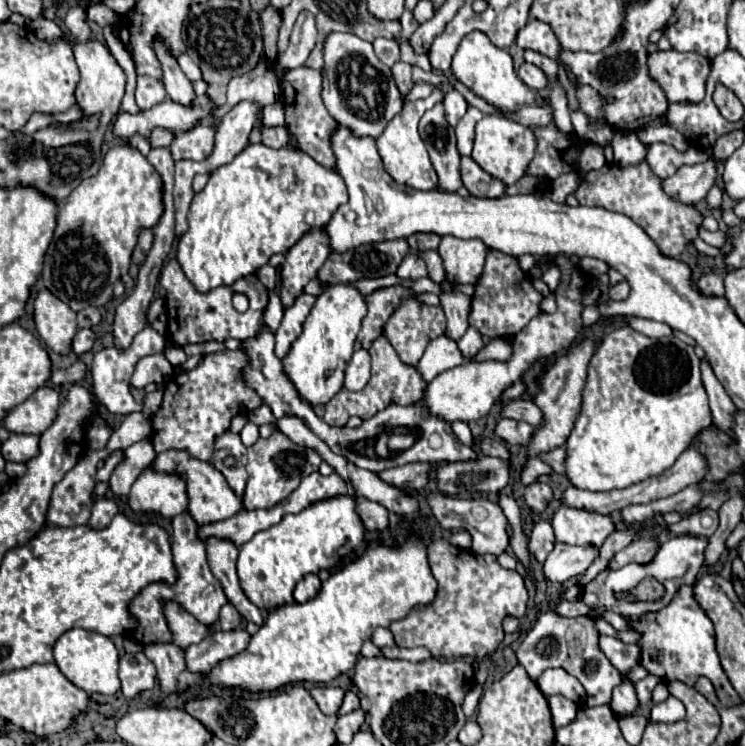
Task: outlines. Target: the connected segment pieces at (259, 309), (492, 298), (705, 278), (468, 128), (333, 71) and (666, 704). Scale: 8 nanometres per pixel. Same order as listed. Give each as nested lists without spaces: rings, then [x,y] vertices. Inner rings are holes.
[[[170,258],[160,274],[160,284],[166,288],[166,310],[168,310],[168,324],[166,324],[166,338],[168,342],[176,346],[186,344],[200,344],[208,340],[222,342],[226,338],[236,340],[248,340],[254,338],[260,332],[260,326],[264,322],[264,308],[268,304],[266,286],[256,278],[256,274],[250,274],[246,278],[236,280],[232,286],[218,286],[216,290],[210,290],[208,294],[200,294],[192,282],[188,282],[182,266],[176,258]],[[240,292],[248,298],[250,308],[240,314],[232,306],[232,296]]]
[[[488,250],[484,272],[472,296],[468,322],[486,338],[510,338],[516,336],[534,316],[540,314],[540,302],[542,294],[536,292],[530,276],[520,268],[518,260],[508,254],[500,254],[498,250]]]
[[[704,272],[698,278],[698,288],[700,288],[700,292],[704,292],[708,296],[722,296],[724,294],[722,276],[716,274],[716,272]]]
[[[474,106],[468,108],[468,112],[462,116],[462,120],[456,126],[456,140],[458,140],[458,152],[462,156],[470,156],[472,142],[474,142],[474,126],[482,118],[482,112]]]
[[[332,32],[324,40],[322,100],[330,116],[358,136],[380,136],[384,126],[402,110],[402,96],[394,84],[392,72],[376,58],[372,44],[354,34],[340,32]],[[368,90],[370,96],[364,96]]]
[[[668,696],[664,702],[652,706],[652,716],[650,716],[650,720],[652,720],[652,722],[672,724],[672,722],[680,722],[684,716],[686,716],[684,704],[682,704],[678,698]]]

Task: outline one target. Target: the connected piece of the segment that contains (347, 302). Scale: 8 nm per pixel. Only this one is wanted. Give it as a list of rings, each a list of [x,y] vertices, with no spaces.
[[[328,286],[316,300],[310,316],[304,322],[302,334],[292,342],[288,354],[282,358],[282,368],[296,392],[312,408],[324,406],[332,400],[344,384],[344,370],[354,352],[354,340],[360,332],[360,322],[366,316],[364,296],[348,286]]]

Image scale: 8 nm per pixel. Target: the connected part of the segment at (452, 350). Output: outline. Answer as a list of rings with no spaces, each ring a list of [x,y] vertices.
[[[440,336],[428,344],[428,348],[426,348],[422,360],[418,362],[416,370],[422,374],[422,378],[426,382],[430,382],[434,376],[442,374],[444,370],[450,370],[450,368],[460,366],[464,362],[466,362],[466,358],[458,350],[456,342],[450,340],[448,336]]]

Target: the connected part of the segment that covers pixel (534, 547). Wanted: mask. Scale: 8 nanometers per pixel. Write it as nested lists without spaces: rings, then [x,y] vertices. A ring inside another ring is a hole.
[[[538,522],[530,534],[530,540],[528,540],[528,548],[530,548],[530,554],[538,560],[538,562],[544,562],[546,556],[552,552],[554,548],[554,532],[552,532],[552,526],[548,522]]]

